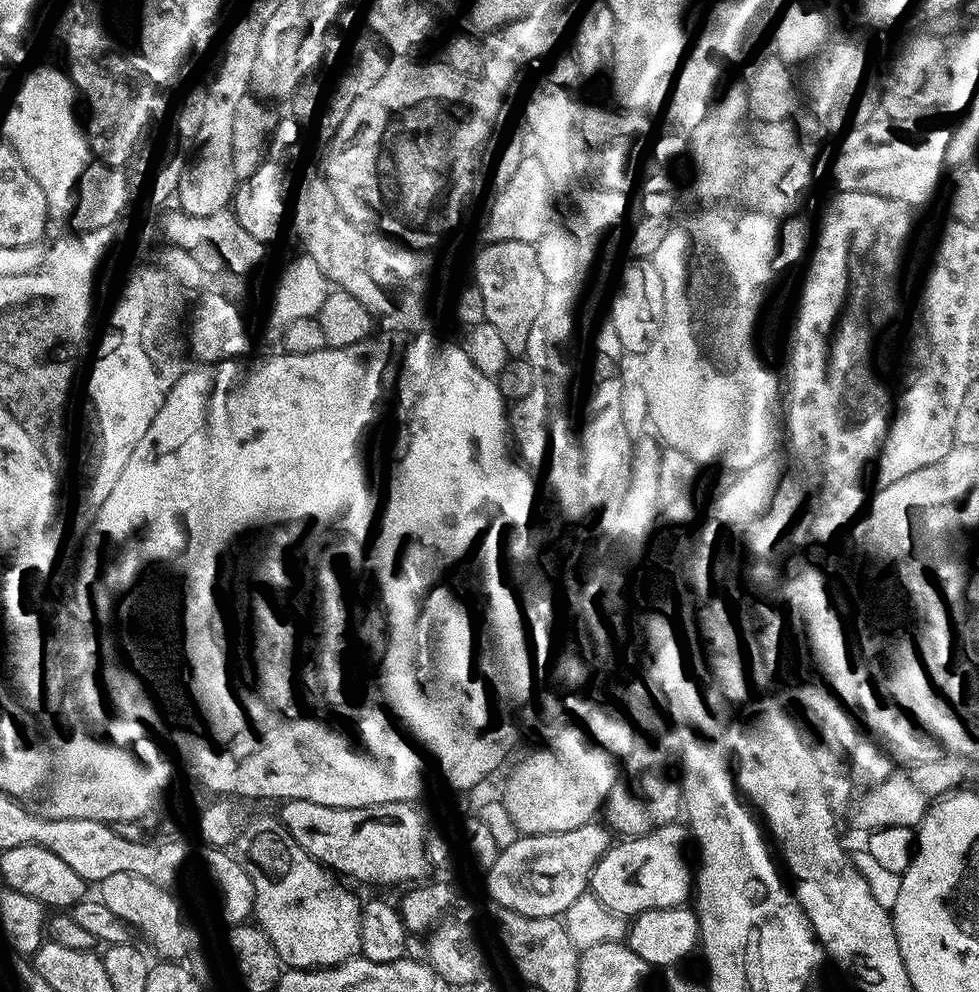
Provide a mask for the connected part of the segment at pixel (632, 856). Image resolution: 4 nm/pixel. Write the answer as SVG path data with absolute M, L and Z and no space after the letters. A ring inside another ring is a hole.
M677 822L647 832L645 836L613 843L594 866L590 892L602 906L625 918L658 911L659 908L687 905L694 892L694 868L688 865L688 856L684 853L684 843L689 843L689 840L689 829Z

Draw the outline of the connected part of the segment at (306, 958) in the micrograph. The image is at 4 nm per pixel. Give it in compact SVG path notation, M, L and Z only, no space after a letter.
M275 815L272 816L252 816L243 821L242 827L239 829L238 835L234 840L234 855L239 860L240 865L246 870L246 874L252 883L252 916L255 923L264 931L266 938L270 938L270 942L274 946L274 950L280 955L281 965L288 968L333 968L336 964L341 964L352 959L353 956L360 952L360 910L361 901L356 901L356 896L348 888L343 888L339 884L341 881L324 865L319 864L313 856L306 850L302 850L302 846L298 846L298 842L294 842L294 838L286 830L286 826Z

